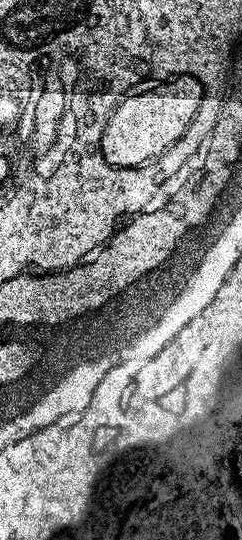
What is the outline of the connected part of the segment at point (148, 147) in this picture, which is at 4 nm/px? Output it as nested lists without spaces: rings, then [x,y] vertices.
[[[176,76],[168,79],[160,88],[132,91],[119,101],[119,105],[109,114],[105,130],[101,134],[99,150],[105,162],[114,168],[139,168],[150,160],[166,157],[170,148],[189,133],[189,122],[199,113],[201,98],[204,96],[202,84],[193,76]]]

